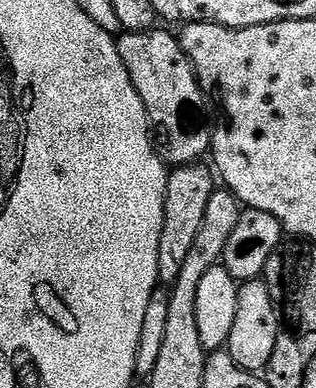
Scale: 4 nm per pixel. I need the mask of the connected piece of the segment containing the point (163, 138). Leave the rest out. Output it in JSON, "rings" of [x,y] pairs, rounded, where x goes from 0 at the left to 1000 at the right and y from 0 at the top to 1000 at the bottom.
{"rings":[[[506,75],[399,80],[370,101],[370,126],[427,219],[427,240],[453,250],[459,296],[491,340],[509,412],[547,436],[646,412],[674,363],[665,309],[661,317],[649,309],[655,247],[623,211],[611,160],[579,137],[570,98],[551,82],[544,90]]]}

